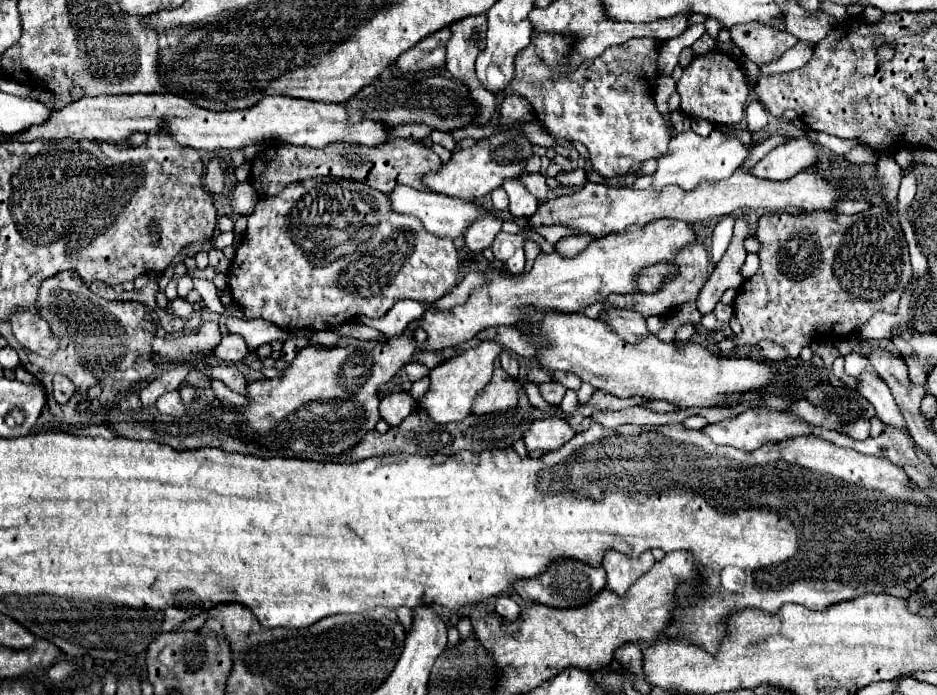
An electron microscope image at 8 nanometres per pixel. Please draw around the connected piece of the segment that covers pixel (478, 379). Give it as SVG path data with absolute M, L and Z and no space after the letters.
M480 342L478 346L462 352L460 356L454 356L436 368L430 370L430 390L420 398L420 406L426 408L430 418L438 424L458 422L466 416L470 416L472 402L476 400L476 394L488 386L494 372L494 360L500 356L502 346L498 342Z

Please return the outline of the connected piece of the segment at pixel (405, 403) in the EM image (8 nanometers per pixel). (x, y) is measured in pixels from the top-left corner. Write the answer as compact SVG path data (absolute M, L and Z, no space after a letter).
M394 392L380 398L380 414L382 418L392 426L398 424L408 412L412 412L416 406L416 400L408 392Z

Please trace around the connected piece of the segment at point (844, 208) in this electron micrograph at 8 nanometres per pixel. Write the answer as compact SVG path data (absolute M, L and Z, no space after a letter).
M848 200L848 202L840 202L840 204L836 204L834 208L832 208L832 212L842 212L842 214L854 214L854 212L862 212L862 210L866 210L866 208L870 208L870 202L866 202L866 200Z

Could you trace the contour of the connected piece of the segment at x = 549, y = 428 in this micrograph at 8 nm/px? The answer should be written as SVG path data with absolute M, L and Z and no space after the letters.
M550 416L550 418L540 418L534 420L528 430L524 432L524 444L526 450L542 450L542 452L552 452L566 444L576 432L570 428L570 424L562 418Z

